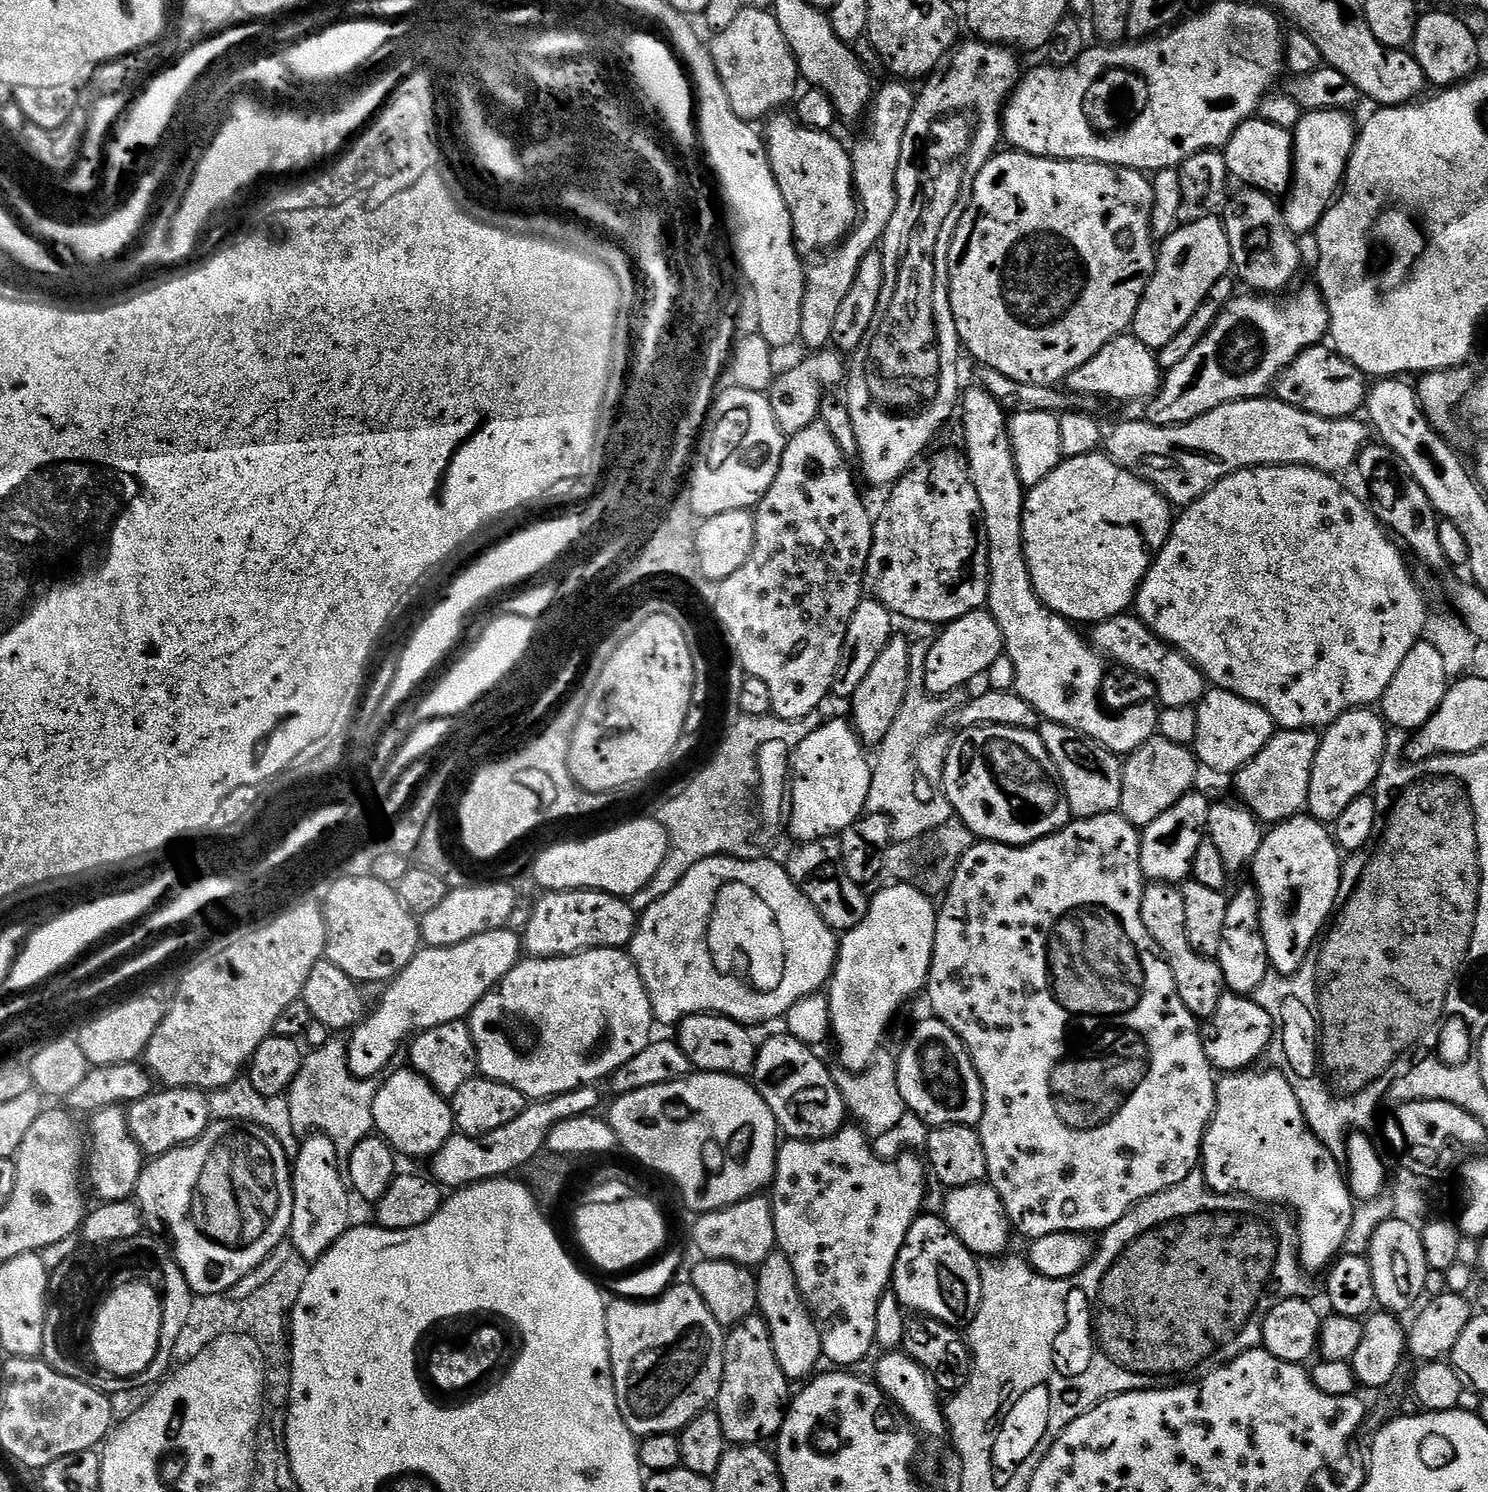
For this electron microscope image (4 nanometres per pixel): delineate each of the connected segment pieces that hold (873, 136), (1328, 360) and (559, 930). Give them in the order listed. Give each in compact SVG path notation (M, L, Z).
M892 82L875 89L870 109L872 133L865 140L851 145L852 182L856 189L858 215L851 232L840 241L838 247L825 260L809 267L804 273L804 297L802 298L802 326L800 340L808 350L824 350L832 343L834 322L838 319L838 310L854 284L858 266L862 258L870 254L883 241L886 226L894 218L896 210L896 171L898 158L902 154L902 134L910 126L914 114L917 93L908 82Z
M1324 347L1307 348L1286 371L1280 373L1274 385L1275 399L1327 420L1355 417L1363 409L1364 399L1368 396L1369 377L1358 366L1354 366L1354 362L1340 355L1335 347Z
M577 888L567 892L545 891L544 897L532 908L528 916L528 925L522 931L522 948L529 957L549 960L551 956L573 956L576 952L585 952L587 948L623 948L627 949L636 933L638 914L631 903L623 896L609 892L594 892L590 888Z

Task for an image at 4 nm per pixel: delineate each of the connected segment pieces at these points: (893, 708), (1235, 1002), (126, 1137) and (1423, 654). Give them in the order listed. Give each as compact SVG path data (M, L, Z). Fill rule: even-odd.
M900 634L893 635L882 650L882 654L878 654L878 662L870 666L870 674L862 678L862 686L858 686L858 690L850 697L850 704L852 704L850 723L860 735L861 744L879 746L886 738L886 734L890 734L890 726L894 726L894 718L898 718L906 694L910 691L911 656L909 641L904 641Z
M1226 994L1218 1002L1218 1010L1214 1010L1202 1032L1206 1058L1213 1069L1224 1074L1251 1069L1255 1065L1252 1063L1267 1050L1272 1040L1272 1028L1274 1032L1274 1016L1263 1003L1256 1001L1255 1004L1254 1001L1247 996Z
M123 1107L107 1108L101 1112L94 1112L91 1113L90 1120L92 1120L92 1125L86 1128L87 1135L90 1137L90 1143L86 1148L87 1187L90 1192L90 1187L92 1187L97 1201L106 1204L127 1200L136 1191L146 1157L138 1146L134 1134L130 1134L125 1109ZM90 1135L92 1135L92 1140Z
M1421 642L1406 654L1402 666L1394 678L1390 678L1390 686L1386 686L1384 696L1380 699L1378 711L1393 729L1401 728L1407 734L1415 733L1442 706L1442 698L1446 698L1450 677L1446 672L1446 663L1434 646Z

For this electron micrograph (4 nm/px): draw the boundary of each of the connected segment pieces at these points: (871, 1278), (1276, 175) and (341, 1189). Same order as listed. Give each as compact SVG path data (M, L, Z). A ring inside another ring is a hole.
M844 1126L840 1131L818 1140L785 1139L779 1145L776 1154L776 1175L770 1188L772 1213L774 1214L774 1230L776 1231L776 1246L779 1251L790 1258L790 1266L794 1266L794 1278L798 1278L800 1293L812 1311L816 1325L822 1338L822 1356L829 1360L832 1366L852 1366L848 1364L860 1364L868 1356L868 1351L876 1344L874 1334L874 1318L878 1318L878 1302L889 1291L892 1282L892 1271L896 1265L898 1254L906 1242L906 1234L917 1216L921 1215L924 1204L924 1172L926 1176L926 1164L916 1154L900 1154L895 1158L885 1158L877 1154L870 1143L869 1137L860 1126Z
M1259 118L1244 120L1234 130L1223 149L1229 177L1238 179L1249 189L1269 194L1289 191L1292 183L1292 132Z
M308 1134L301 1139L300 1152L294 1158L292 1170L292 1221L288 1227L295 1255L303 1260L315 1262L342 1238L352 1220L352 1204L348 1201L350 1188L346 1177L340 1172L338 1154L334 1142L323 1134Z

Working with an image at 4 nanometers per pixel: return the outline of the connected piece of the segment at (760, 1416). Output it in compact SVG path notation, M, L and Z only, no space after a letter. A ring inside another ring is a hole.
M759 1314L747 1316L724 1338L724 1377L714 1410L720 1415L724 1437L729 1445L763 1445L779 1433L790 1400L790 1381L782 1374L774 1354L774 1342Z

